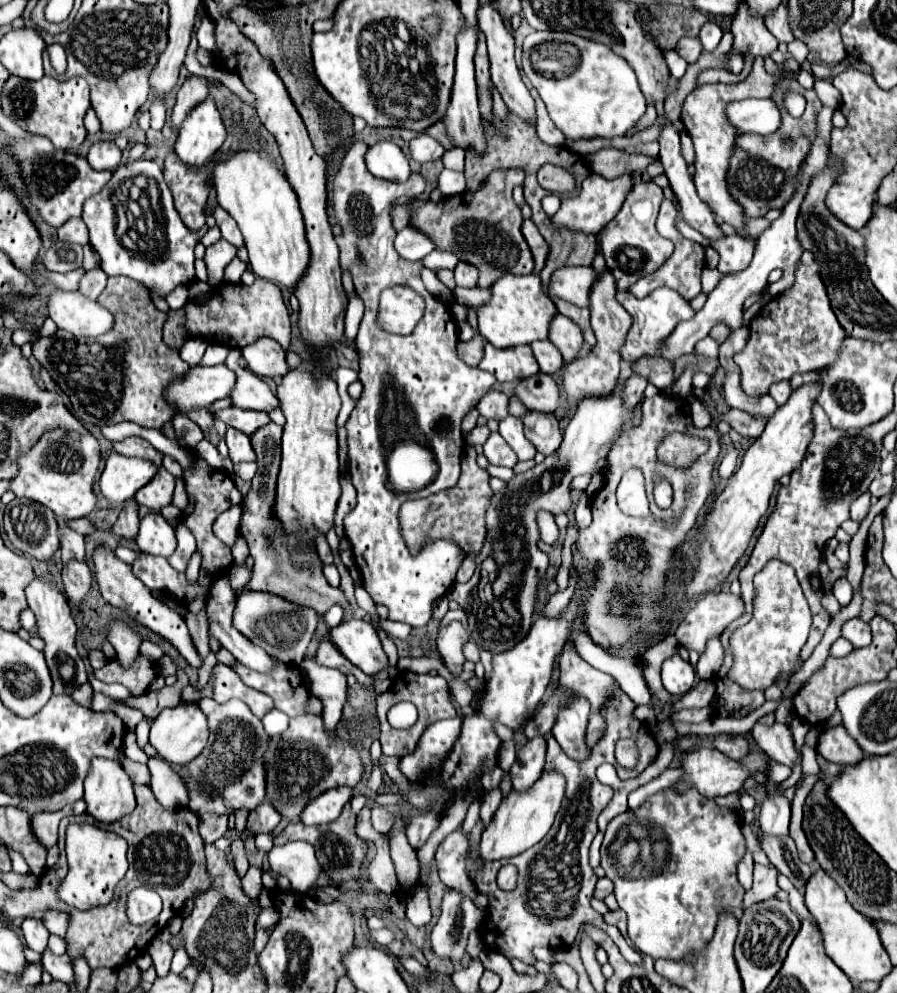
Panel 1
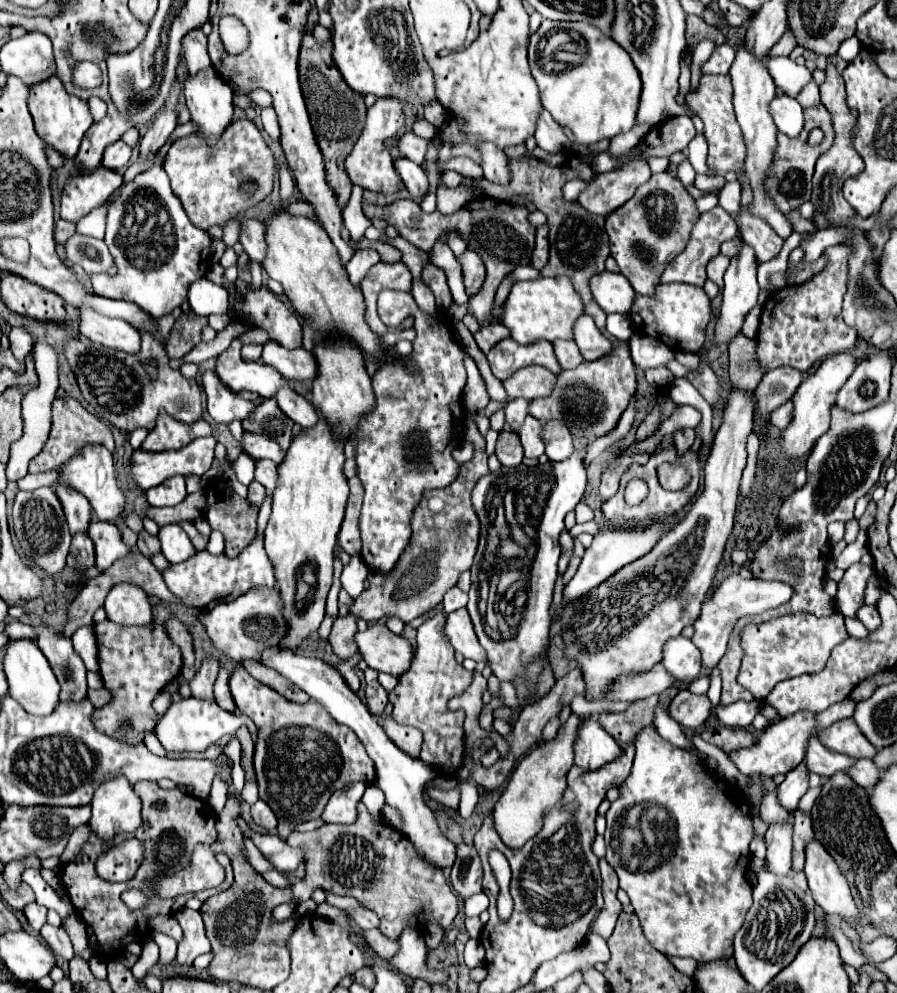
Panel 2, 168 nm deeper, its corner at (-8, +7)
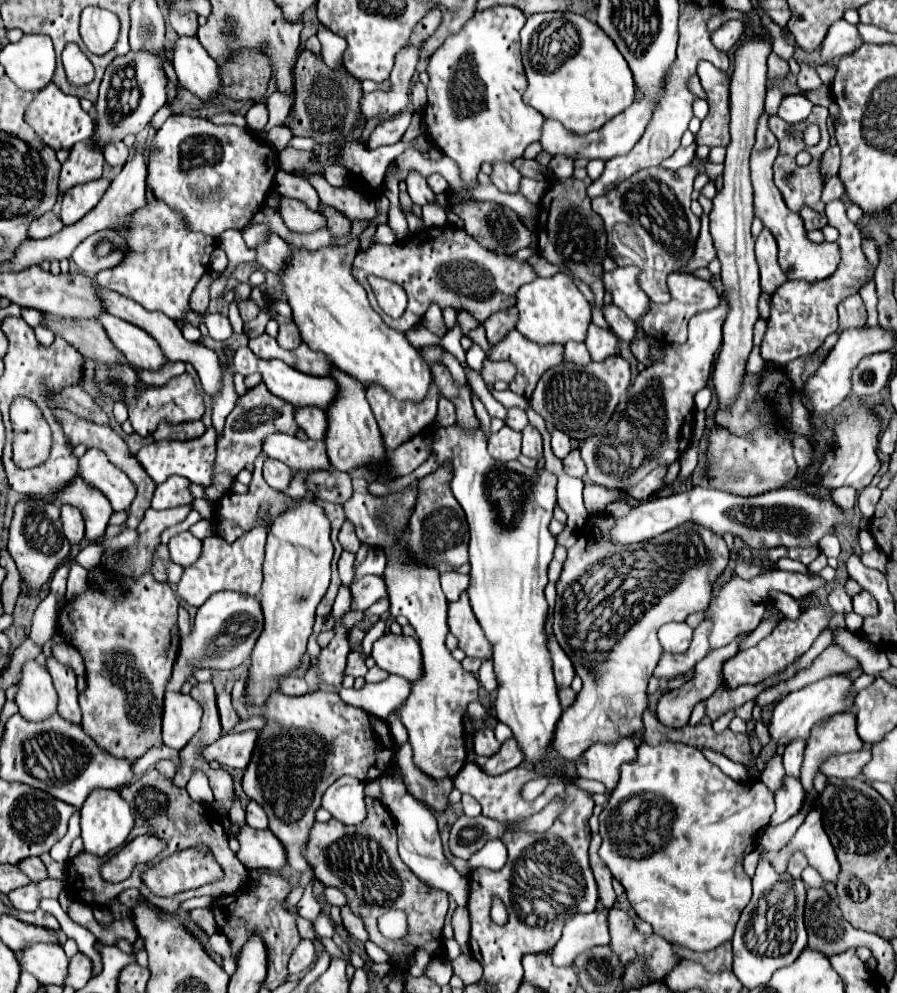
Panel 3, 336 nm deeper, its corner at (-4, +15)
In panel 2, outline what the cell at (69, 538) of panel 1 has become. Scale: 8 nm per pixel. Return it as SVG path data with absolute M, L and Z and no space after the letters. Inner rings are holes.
M54 484L54 492L64 508L70 532L76 534L80 530L86 530L90 524L90 514L92 514L88 500L84 500L80 492L72 492L72 488L60 488L60 484Z

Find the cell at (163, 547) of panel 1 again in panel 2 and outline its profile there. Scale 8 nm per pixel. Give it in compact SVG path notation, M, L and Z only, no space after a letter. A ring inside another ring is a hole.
M168 524L168 526L160 528L158 540L162 544L162 554L166 556L166 560L170 564L180 564L180 562L188 560L190 556L194 556L194 552L196 552L188 534L176 524Z

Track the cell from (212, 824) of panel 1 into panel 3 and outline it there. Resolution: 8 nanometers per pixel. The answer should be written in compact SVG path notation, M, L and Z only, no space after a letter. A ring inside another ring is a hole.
M242 826L238 842L240 850L236 856L250 870L254 868L280 870L286 864L284 846L270 830L256 830L250 826Z

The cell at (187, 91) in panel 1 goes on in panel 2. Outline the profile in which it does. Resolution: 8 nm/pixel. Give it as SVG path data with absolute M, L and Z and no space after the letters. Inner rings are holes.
M200 28L186 34L186 38L182 40L182 48L184 48L184 60L190 74L196 74L212 64L206 50L206 34Z

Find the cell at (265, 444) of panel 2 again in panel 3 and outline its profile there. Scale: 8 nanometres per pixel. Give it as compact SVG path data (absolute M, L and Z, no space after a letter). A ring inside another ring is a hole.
M270 434L262 452L270 458L284 462L292 470L328 470L330 460L326 456L326 448L322 440L300 440L288 434Z

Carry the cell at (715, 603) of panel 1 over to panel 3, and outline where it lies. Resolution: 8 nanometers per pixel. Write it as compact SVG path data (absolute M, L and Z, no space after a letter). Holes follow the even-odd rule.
M774 568L766 574L760 574L752 580L744 580L738 574L732 574L730 580L718 590L718 594L714 594L710 598L710 606L704 614L704 618L712 622L712 628L708 634L710 646L716 650L716 648L730 644L738 634L752 632L758 626L758 622L764 618L766 604L770 602L770 592L782 592L782 594L792 596L794 600L800 600L800 598L810 596L812 592L820 590L822 586L826 586L826 580L822 580L822 578L810 578L800 572L786 572L786 570L778 570L778 568Z

